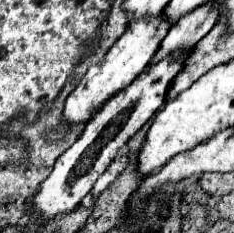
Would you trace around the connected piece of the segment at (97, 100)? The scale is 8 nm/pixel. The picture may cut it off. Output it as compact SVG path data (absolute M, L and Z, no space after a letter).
M155 16L151 20L139 20L139 22L131 24L129 30L103 56L103 60L97 66L91 66L87 70L87 74L81 78L79 86L67 96L65 110L61 114L63 126L67 130L71 130L77 124L87 124L95 116L95 110L103 108L103 102L107 102L107 98L111 98L111 94L117 94L119 90L123 90L123 86L127 86L127 82L131 82L131 78L135 78L135 74L139 74L139 70L145 70L145 66L151 62L153 54L157 52L161 40L167 36L167 32L169 32L167 22L163 22L161 16Z

